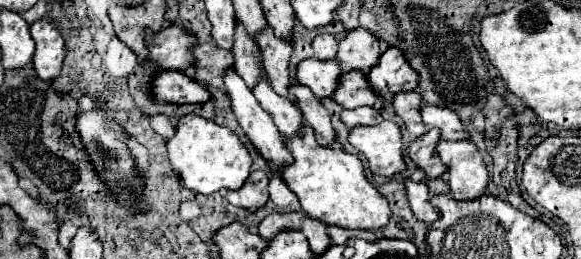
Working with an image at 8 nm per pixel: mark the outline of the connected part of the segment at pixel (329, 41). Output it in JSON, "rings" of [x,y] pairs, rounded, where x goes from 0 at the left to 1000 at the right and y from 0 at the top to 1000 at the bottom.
{"rings":[[[556,127],[556,135],[546,135],[539,151],[539,197],[542,197],[542,220],[546,228],[577,228],[580,212],[580,151],[566,127]]]}

